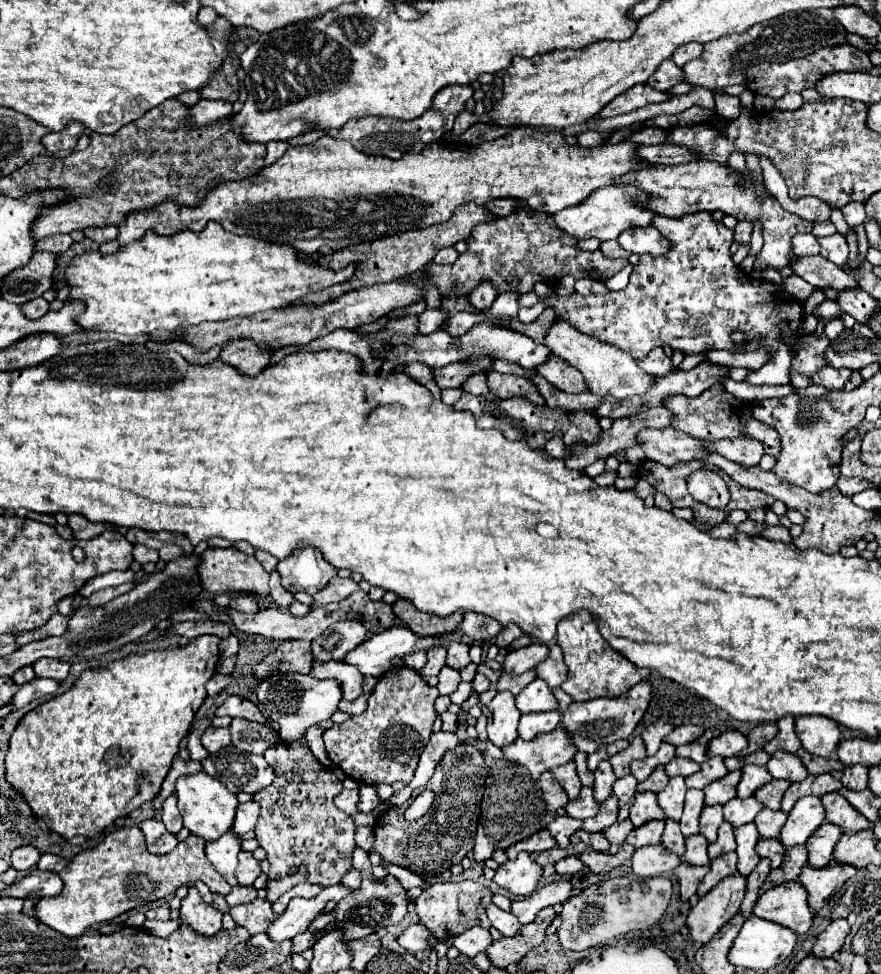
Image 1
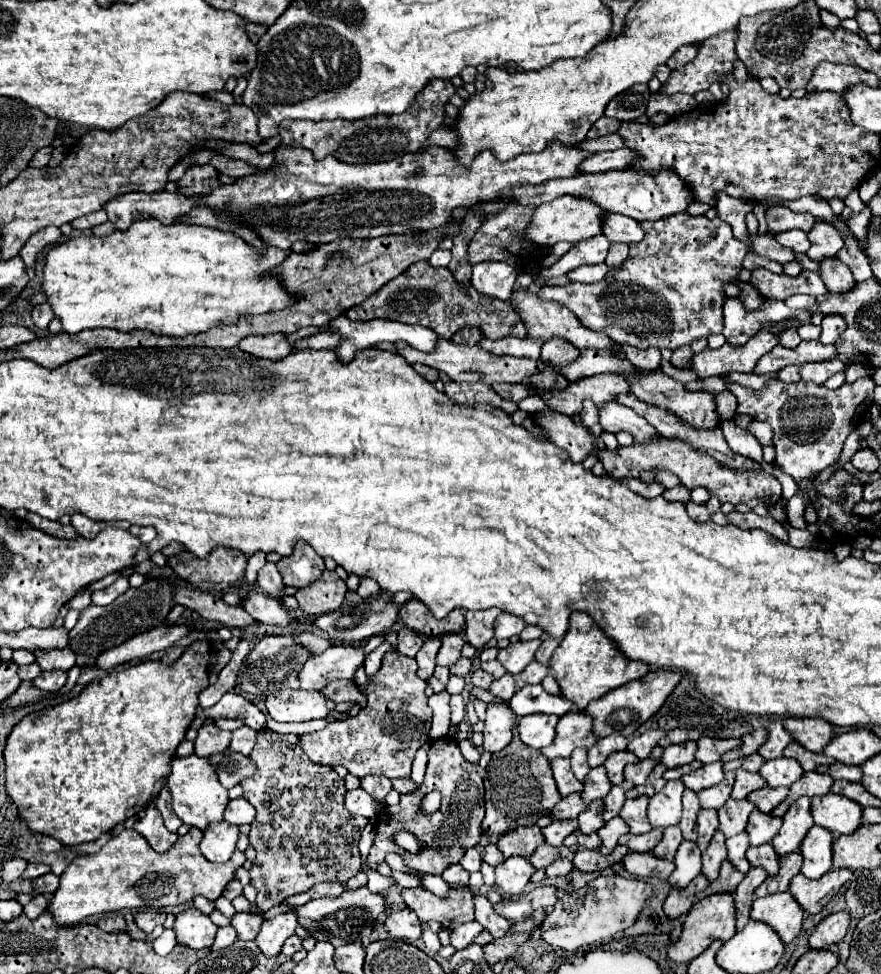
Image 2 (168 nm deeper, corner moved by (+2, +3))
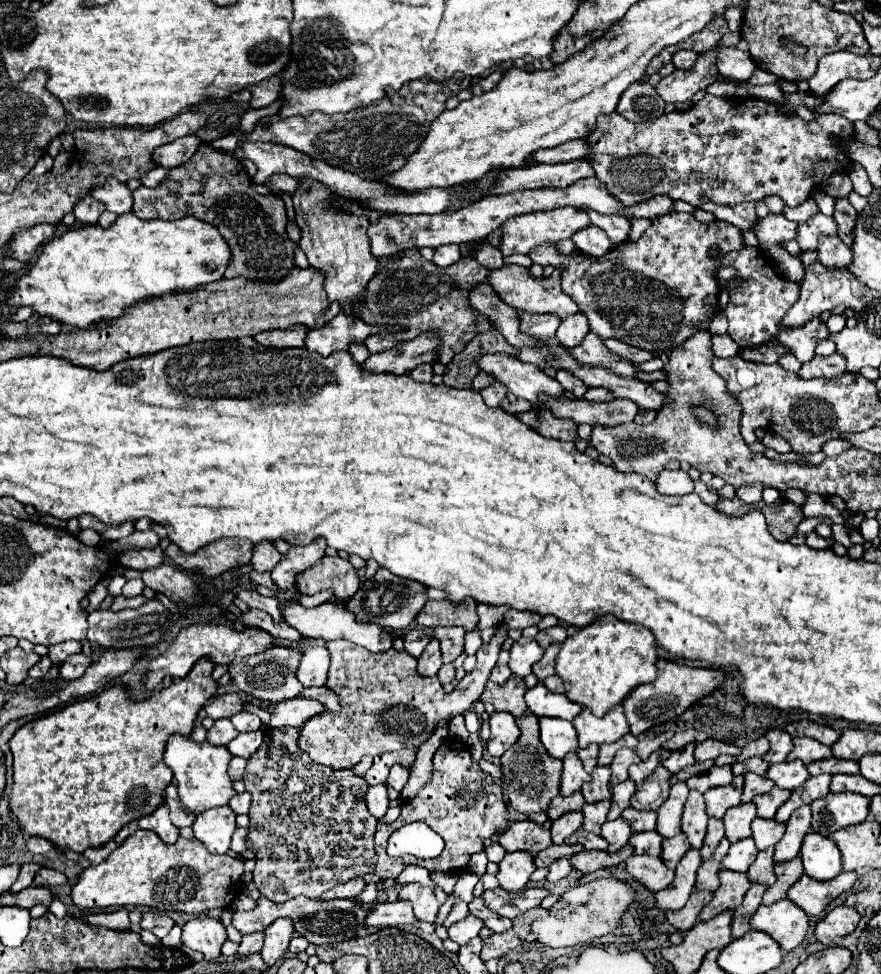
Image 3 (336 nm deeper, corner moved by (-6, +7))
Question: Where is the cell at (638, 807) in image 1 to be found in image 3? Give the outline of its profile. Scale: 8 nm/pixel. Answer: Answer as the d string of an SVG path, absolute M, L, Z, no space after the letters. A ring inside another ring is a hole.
M629 806L629 808L625 808L623 818L629 820L629 824L631 824L631 828L635 832L643 832L643 830L655 830L655 818L657 818L657 814L653 810L643 812L643 810L635 810L635 808Z

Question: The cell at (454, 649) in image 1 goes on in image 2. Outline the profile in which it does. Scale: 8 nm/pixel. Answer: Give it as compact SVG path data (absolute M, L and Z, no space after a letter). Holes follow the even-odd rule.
M447 634L443 636L441 640L441 648L439 648L439 654L437 654L437 664L439 666L451 666L459 660L461 656L461 648L465 644L465 640L459 636L459 634Z

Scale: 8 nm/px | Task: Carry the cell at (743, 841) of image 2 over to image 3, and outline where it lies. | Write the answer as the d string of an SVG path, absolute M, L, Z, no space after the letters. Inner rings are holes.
M751 838L739 840L739 842L731 844L727 856L723 858L723 868L735 870L735 872L747 872L747 868L753 864L755 856L757 856L755 842Z

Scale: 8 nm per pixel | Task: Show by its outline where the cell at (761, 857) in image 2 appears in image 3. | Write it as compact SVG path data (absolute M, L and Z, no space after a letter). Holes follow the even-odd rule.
M767 848L767 850L761 850L757 854L757 860L751 864L751 868L747 870L747 876L751 882L763 882L767 886L775 884L777 876L773 872L773 866L775 866L775 860L773 860L773 848Z

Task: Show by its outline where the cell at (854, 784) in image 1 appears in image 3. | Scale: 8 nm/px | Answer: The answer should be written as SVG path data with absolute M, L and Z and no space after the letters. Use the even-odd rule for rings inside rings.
M827 758L819 760L807 766L811 776L817 774L859 774L859 764L855 760L839 760L839 758Z

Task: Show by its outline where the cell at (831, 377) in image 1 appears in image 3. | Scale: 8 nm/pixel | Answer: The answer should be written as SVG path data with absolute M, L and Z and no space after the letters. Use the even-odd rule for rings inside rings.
M837 352L831 356L815 356L801 366L801 378L837 378L845 372L845 358Z

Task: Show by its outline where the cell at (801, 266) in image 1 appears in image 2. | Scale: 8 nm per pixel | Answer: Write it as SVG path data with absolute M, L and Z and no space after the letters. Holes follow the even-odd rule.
M751 232L749 238L751 238L753 250L757 254L765 256L765 258L771 258L771 260L775 260L779 264L787 264L787 262L793 262L795 260L795 254L789 248L777 244L777 240L773 240L773 236L769 236L769 234Z

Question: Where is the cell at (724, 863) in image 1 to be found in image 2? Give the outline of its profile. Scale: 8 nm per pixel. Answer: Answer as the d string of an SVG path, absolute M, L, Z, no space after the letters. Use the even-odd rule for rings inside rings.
M725 860L725 862L721 864L719 878L717 878L713 884L709 884L709 888L705 888L703 892L699 892L697 898L703 900L703 898L707 898L707 896L711 896L711 894L733 894L735 888L737 888L737 884L739 884L741 880L743 880L743 874L737 872L737 870Z

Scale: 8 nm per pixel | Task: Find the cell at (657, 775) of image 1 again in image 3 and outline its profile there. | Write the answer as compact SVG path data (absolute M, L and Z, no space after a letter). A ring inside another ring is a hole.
M659 766L659 768L655 768L655 772L649 776L649 782L655 782L655 784L659 784L659 796L657 796L657 800L653 800L653 802L649 802L649 804L641 804L639 800L637 800L637 794L631 798L631 806L635 806L635 808L639 808L639 810L657 810L665 800L667 800L667 796L669 796L669 778L671 778L671 772L669 770L665 770L663 766Z

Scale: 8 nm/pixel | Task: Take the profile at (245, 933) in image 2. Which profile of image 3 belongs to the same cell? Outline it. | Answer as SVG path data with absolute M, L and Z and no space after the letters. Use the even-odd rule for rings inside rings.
M253 932L253 934L245 934L241 938L239 944L239 954L251 954L251 952L259 952L263 946L263 932Z

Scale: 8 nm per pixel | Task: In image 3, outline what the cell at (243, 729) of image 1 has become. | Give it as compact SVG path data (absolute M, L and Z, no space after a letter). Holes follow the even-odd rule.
M257 730L257 732L245 732L245 734L239 734L235 740L231 740L227 744L227 750L233 754L233 756L243 756L243 758L249 758L263 742L263 732Z

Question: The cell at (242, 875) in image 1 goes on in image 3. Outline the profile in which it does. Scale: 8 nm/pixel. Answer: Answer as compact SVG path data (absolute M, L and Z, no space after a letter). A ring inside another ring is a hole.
M137 830L119 848L115 848L107 860L97 866L89 866L79 874L77 884L71 888L71 900L77 908L109 908L109 906L149 906L163 910L181 910L187 914L203 914L211 908L227 908L241 890L243 862L231 856L213 856L197 840L179 838L175 844L165 844L151 830Z

